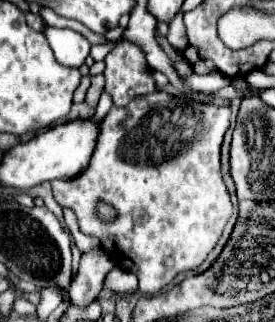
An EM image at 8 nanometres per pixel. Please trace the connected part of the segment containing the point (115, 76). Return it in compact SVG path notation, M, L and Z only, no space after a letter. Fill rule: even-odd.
M126 38L116 40L104 62L104 90L110 94L114 106L124 108L134 98L152 94L156 90L156 82L152 76L154 70L150 68L144 50L138 44Z

